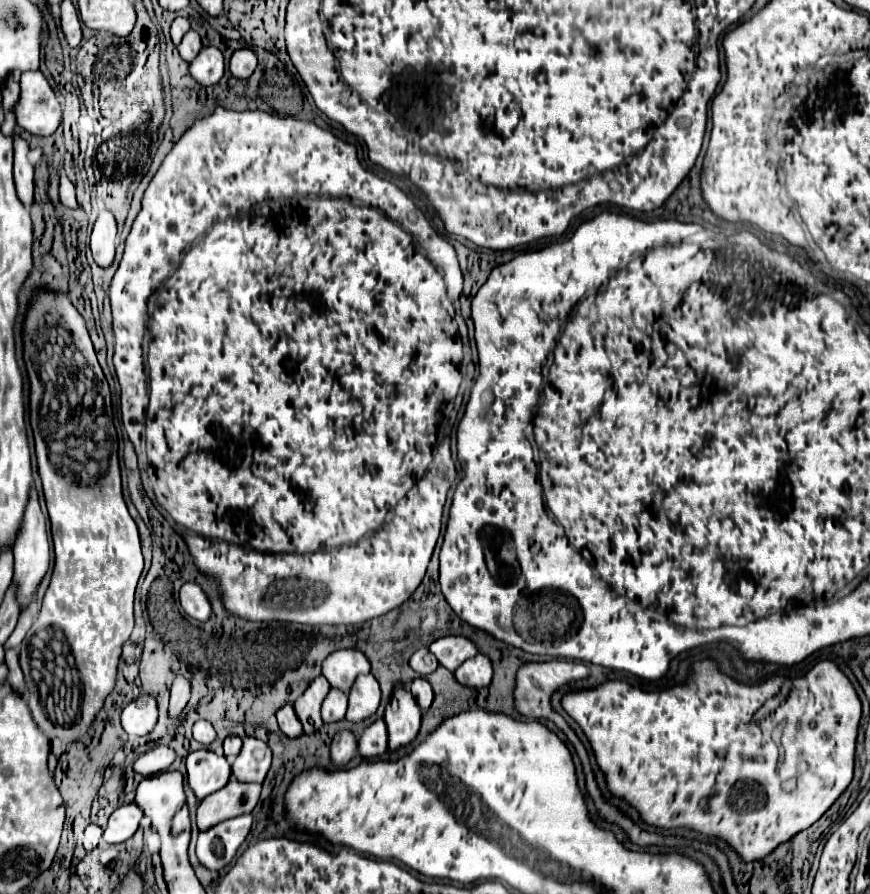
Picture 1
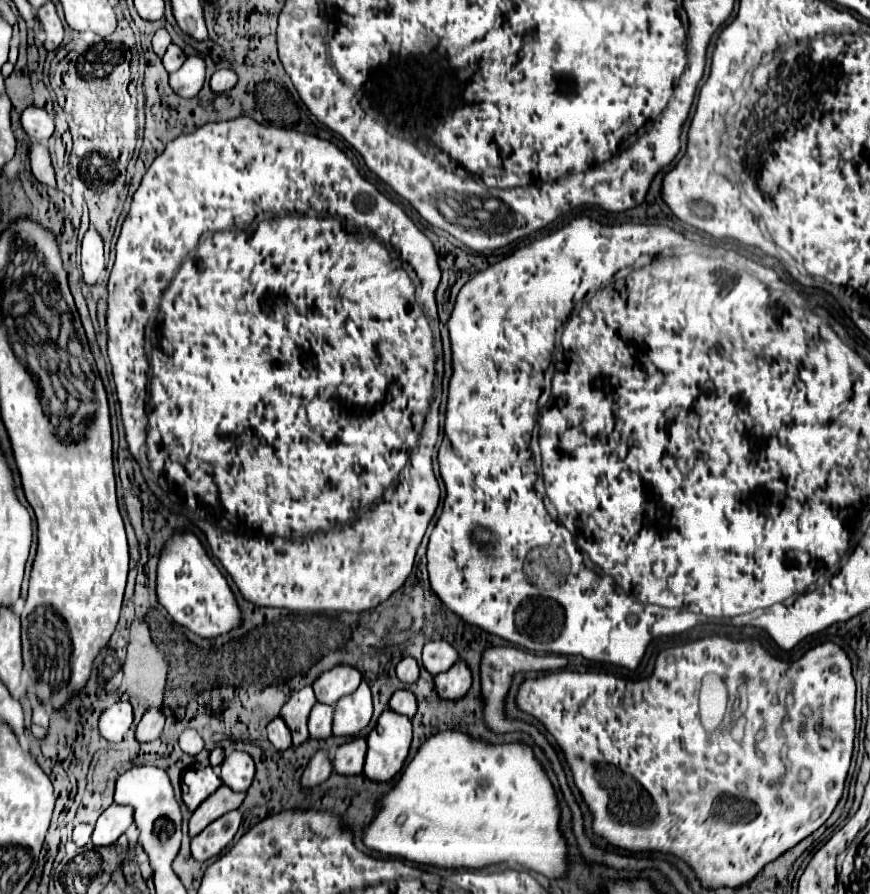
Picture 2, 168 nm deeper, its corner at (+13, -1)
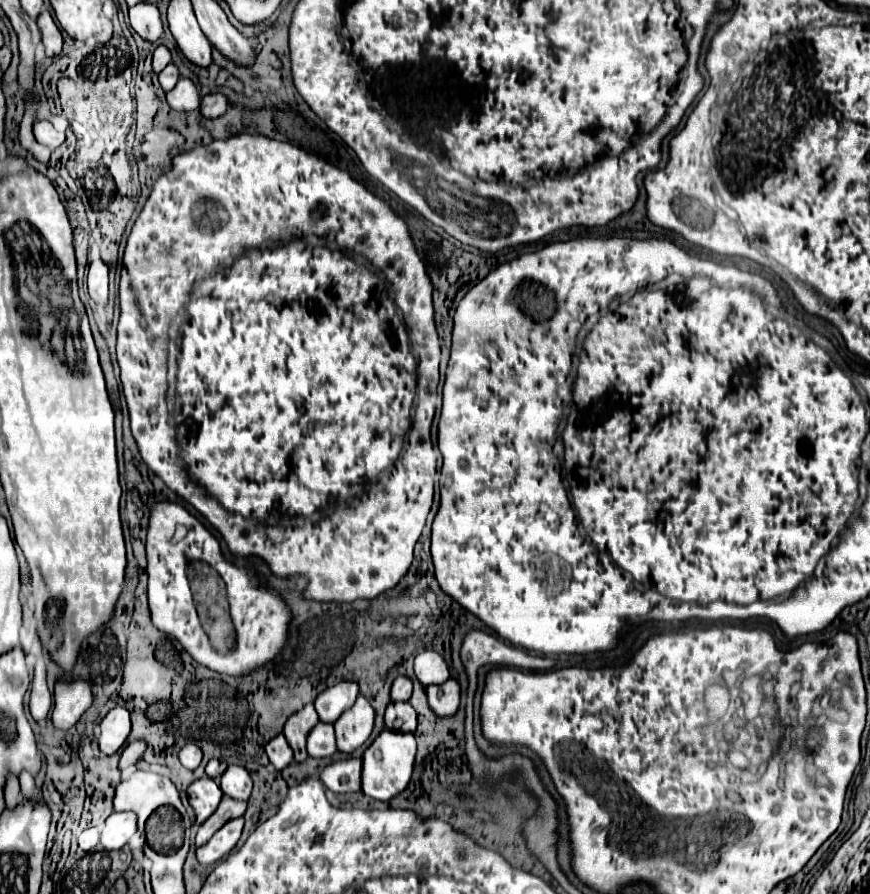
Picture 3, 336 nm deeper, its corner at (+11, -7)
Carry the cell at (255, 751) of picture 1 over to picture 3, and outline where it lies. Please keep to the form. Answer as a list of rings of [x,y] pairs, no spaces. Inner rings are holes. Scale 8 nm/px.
[[[229,766],[225,774],[221,776],[221,790],[233,800],[247,802],[253,790],[253,780],[251,780],[249,770],[243,766]]]

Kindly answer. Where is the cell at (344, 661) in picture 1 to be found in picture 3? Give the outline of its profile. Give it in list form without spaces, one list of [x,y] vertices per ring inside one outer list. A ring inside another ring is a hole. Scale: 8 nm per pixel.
[[[343,680],[335,686],[329,686],[315,698],[315,710],[323,722],[335,722],[343,710],[355,704],[357,694],[359,694],[357,682]]]

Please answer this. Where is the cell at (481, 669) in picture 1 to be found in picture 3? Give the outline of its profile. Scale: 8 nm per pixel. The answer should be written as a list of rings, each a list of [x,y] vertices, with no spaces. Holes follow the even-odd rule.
[[[449,678],[443,684],[427,686],[427,700],[437,716],[451,716],[459,710],[461,686],[455,678]]]

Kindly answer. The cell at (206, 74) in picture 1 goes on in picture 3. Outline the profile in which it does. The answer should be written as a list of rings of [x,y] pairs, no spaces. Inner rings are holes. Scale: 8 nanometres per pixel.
[[[179,78],[175,88],[167,92],[167,102],[177,112],[189,112],[189,110],[199,108],[201,98],[199,98],[197,86],[193,84],[191,78]]]

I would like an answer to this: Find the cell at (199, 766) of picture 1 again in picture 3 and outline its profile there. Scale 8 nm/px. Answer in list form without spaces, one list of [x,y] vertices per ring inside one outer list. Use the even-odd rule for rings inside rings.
[[[209,776],[197,778],[187,788],[187,794],[189,794],[189,804],[193,806],[193,810],[197,814],[197,824],[203,824],[217,810],[221,796],[223,796],[221,788]]]

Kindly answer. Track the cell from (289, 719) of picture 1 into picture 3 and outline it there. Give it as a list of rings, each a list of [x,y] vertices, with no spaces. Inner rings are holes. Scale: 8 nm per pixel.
[[[277,734],[265,748],[271,764],[277,768],[277,770],[283,770],[287,764],[293,762],[293,752],[291,752],[291,746],[287,744],[285,736],[283,734]]]

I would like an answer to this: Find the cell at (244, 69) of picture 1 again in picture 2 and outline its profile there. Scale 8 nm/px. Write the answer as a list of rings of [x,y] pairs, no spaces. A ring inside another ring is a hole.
[[[217,70],[217,72],[211,76],[211,80],[209,80],[211,92],[215,92],[215,94],[229,92],[235,84],[237,84],[237,76],[235,76],[233,70]]]

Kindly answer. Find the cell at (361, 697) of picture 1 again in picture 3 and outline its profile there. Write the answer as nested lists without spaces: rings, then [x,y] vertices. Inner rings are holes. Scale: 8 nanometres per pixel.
[[[359,696],[353,708],[345,710],[345,714],[341,714],[341,718],[337,718],[335,722],[337,750],[351,754],[361,744],[365,744],[373,730],[373,718],[375,718],[373,706],[365,696]]]

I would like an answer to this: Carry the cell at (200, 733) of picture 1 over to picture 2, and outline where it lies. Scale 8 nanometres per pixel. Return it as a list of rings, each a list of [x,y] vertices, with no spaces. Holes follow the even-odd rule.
[[[185,730],[179,738],[179,746],[185,754],[197,756],[203,750],[203,738],[197,734],[197,730]]]

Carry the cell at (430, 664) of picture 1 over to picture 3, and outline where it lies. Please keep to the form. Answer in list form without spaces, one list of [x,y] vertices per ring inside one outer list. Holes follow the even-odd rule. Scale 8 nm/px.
[[[401,674],[395,678],[393,688],[391,688],[391,702],[407,702],[413,692],[413,682],[409,676]]]

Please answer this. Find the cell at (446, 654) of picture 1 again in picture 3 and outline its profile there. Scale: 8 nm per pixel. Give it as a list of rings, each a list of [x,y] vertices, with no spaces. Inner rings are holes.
[[[421,652],[415,658],[415,674],[423,686],[443,684],[449,678],[449,666],[437,652]]]

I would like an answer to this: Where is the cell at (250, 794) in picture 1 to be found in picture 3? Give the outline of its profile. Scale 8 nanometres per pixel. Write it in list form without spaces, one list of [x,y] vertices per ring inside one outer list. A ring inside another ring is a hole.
[[[223,796],[219,808],[199,826],[199,830],[197,830],[197,846],[203,846],[231,818],[243,816],[245,808],[247,808],[245,802],[237,802],[237,800],[229,798],[229,796]]]

